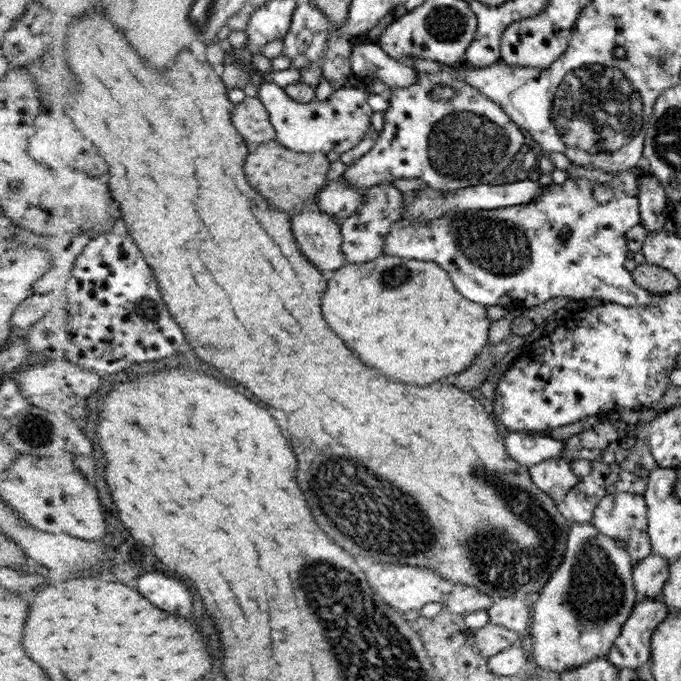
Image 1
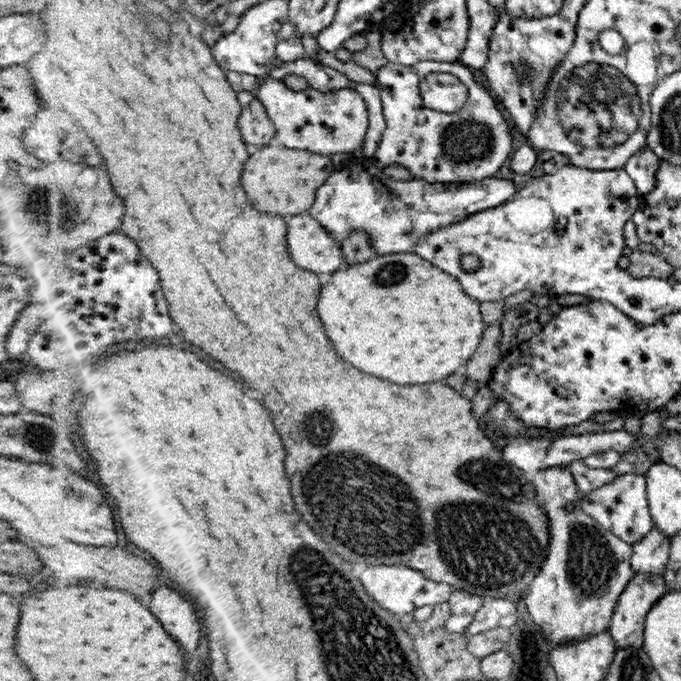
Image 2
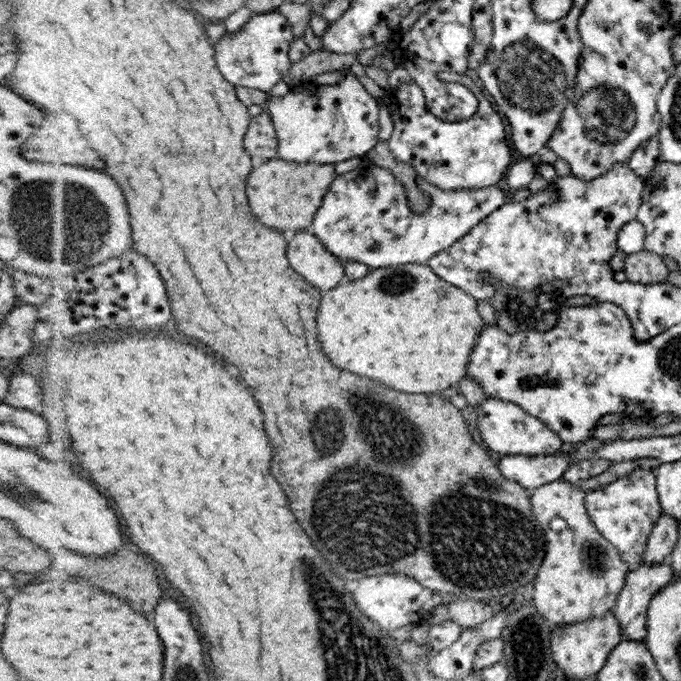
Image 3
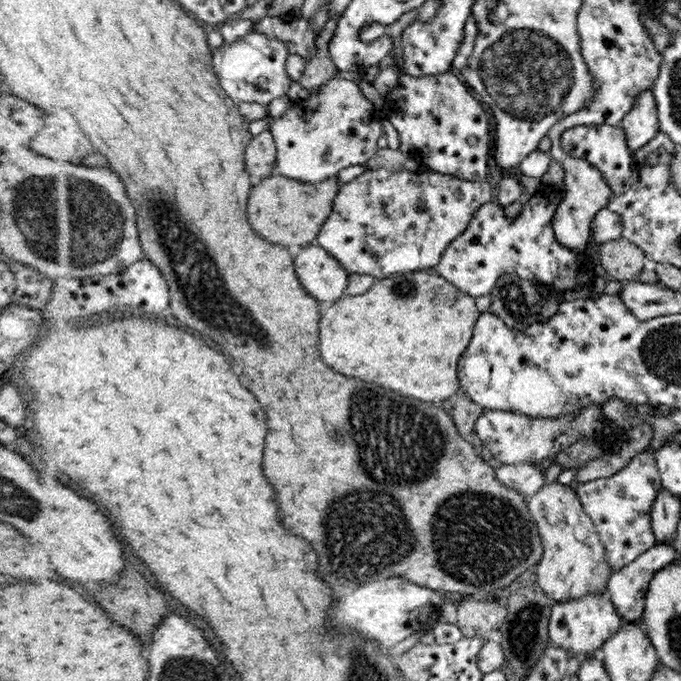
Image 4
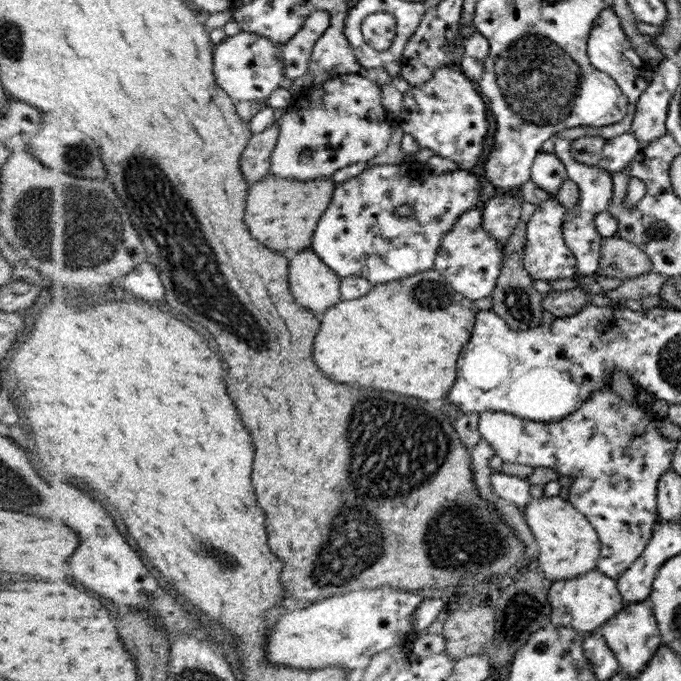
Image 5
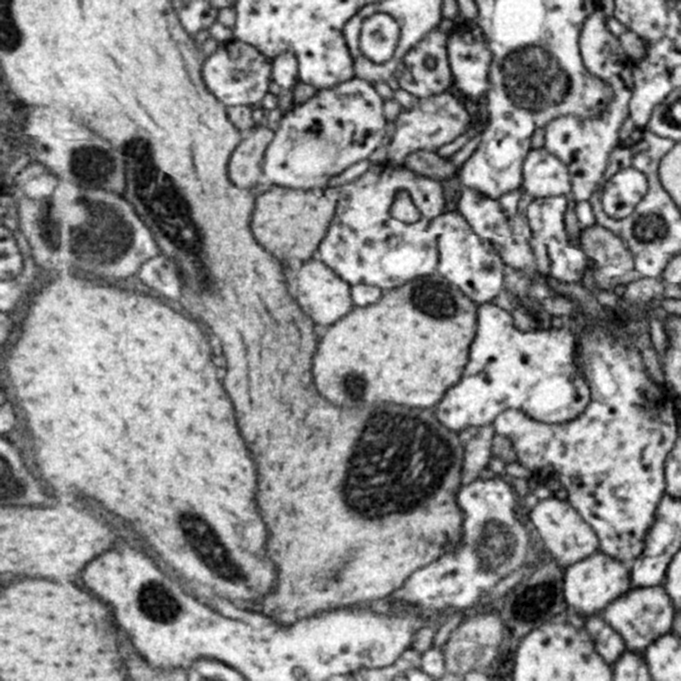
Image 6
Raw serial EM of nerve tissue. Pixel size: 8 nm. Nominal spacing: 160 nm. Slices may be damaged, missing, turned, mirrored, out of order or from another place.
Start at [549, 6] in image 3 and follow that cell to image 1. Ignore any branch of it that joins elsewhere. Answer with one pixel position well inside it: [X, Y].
[485, 51]

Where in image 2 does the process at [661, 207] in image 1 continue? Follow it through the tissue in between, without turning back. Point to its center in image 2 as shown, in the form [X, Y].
[644, 168]

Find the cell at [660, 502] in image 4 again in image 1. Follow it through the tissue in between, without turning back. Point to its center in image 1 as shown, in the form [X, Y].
[651, 574]

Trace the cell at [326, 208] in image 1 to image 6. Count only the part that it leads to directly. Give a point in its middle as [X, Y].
[370, 243]

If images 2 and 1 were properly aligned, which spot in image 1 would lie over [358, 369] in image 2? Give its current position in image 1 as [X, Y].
[361, 374]

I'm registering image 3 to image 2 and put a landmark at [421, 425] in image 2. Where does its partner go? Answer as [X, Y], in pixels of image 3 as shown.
[424, 430]

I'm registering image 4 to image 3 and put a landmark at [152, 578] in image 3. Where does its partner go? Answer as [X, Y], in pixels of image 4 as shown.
[147, 578]

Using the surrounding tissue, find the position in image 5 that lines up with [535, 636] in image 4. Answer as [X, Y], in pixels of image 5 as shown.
[532, 637]

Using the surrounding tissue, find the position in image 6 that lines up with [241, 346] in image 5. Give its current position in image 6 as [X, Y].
[248, 348]

